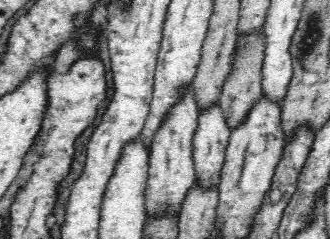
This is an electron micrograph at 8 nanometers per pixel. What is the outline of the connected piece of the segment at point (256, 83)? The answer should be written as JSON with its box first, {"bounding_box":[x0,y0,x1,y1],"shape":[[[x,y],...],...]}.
{"bounding_box":[218,26,266,129],"shape":[[[264,26],[260,27],[258,31],[237,34],[235,50],[231,57],[230,73],[228,73],[224,80],[218,99],[222,110],[224,110],[224,116],[226,116],[226,122],[228,122],[230,129],[243,120],[243,117],[248,113],[252,104],[262,93],[262,65],[264,65],[266,44]]]}

